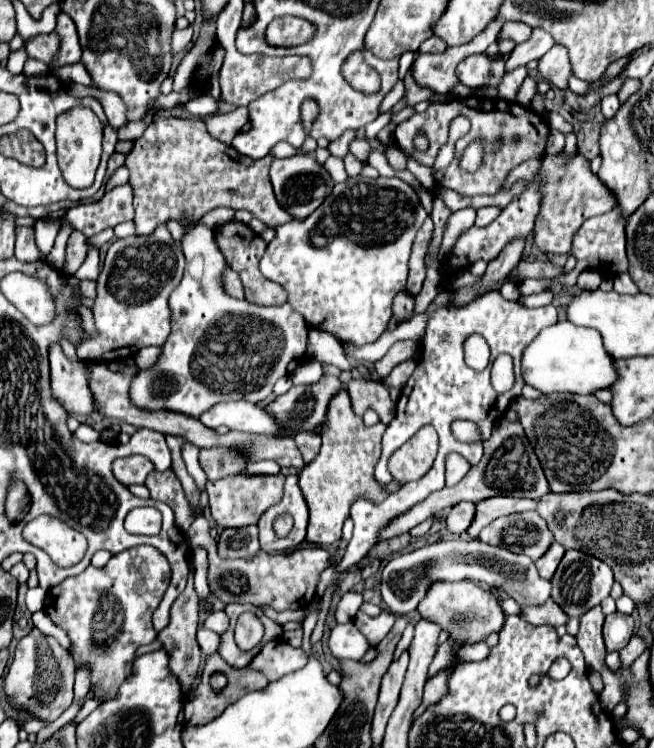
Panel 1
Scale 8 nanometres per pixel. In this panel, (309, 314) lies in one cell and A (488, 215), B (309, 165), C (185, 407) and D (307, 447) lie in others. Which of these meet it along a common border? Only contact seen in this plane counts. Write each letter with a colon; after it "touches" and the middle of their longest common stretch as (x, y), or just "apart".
A: apart
B: touches (318, 206)
C: touches (294, 310)
D: apart

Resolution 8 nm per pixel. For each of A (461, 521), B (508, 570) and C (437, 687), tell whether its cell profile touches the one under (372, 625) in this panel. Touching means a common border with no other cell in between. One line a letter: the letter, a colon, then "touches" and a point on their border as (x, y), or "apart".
A: apart
B: touches (389, 610)
C: apart

